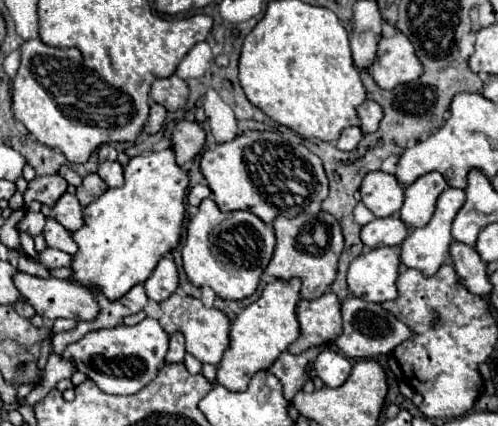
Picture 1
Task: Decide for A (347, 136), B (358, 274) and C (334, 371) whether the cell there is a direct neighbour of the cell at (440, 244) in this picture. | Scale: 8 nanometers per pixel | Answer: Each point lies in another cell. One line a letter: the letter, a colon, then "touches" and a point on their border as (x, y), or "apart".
A: apart
B: touches (399, 258)
C: apart

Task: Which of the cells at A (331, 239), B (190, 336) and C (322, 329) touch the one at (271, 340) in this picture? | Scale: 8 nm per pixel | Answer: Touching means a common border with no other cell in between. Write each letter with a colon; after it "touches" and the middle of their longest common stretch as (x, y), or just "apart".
A: touches (298, 279)
B: touches (227, 345)
C: touches (298, 324)

